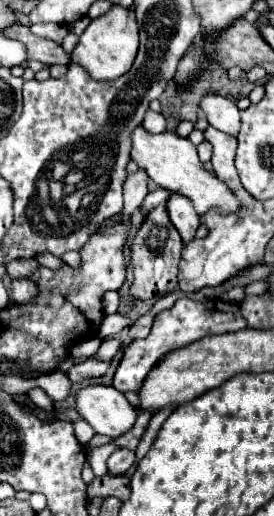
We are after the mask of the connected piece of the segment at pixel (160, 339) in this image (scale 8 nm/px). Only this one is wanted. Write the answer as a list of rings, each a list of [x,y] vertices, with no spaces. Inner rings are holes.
[[[182,297],[176,301],[176,305],[168,311],[162,311],[156,315],[152,331],[146,339],[138,339],[132,341],[126,349],[124,349],[124,357],[116,369],[114,375],[114,387],[122,393],[128,391],[138,391],[146,379],[146,375],[152,371],[154,365],[158,365],[162,361],[164,355],[168,355],[170,351],[182,349],[206,335],[222,335],[228,331],[240,331],[246,329],[246,319],[240,313],[240,307],[222,299],[208,299],[208,301],[194,301],[188,297]]]

